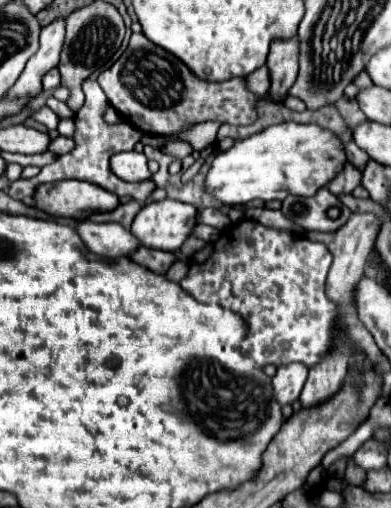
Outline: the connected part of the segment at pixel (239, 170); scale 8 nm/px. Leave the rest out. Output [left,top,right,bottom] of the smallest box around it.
[206,122,346,206]

